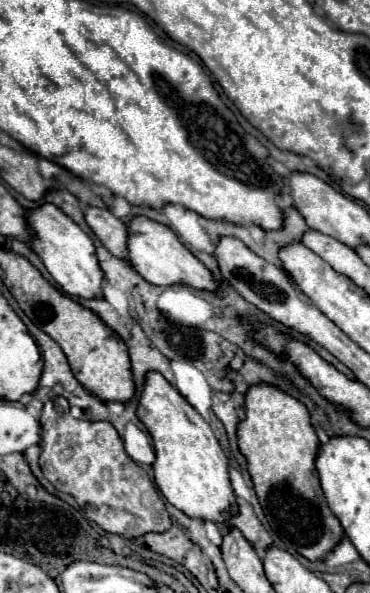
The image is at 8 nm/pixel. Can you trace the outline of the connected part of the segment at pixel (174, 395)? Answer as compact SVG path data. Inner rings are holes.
M148 372L138 404L138 418L152 434L156 462L154 478L164 498L190 518L226 522L236 510L236 496L228 474L228 456L216 440L210 424L180 396L158 372Z

